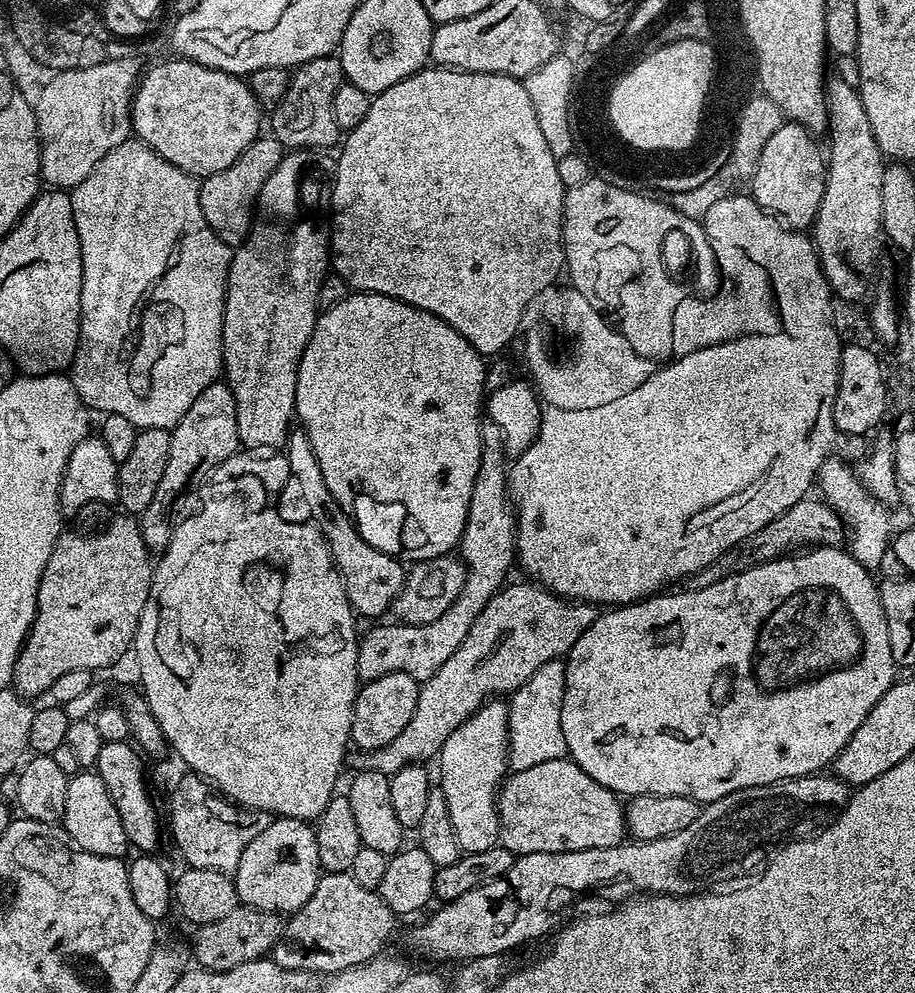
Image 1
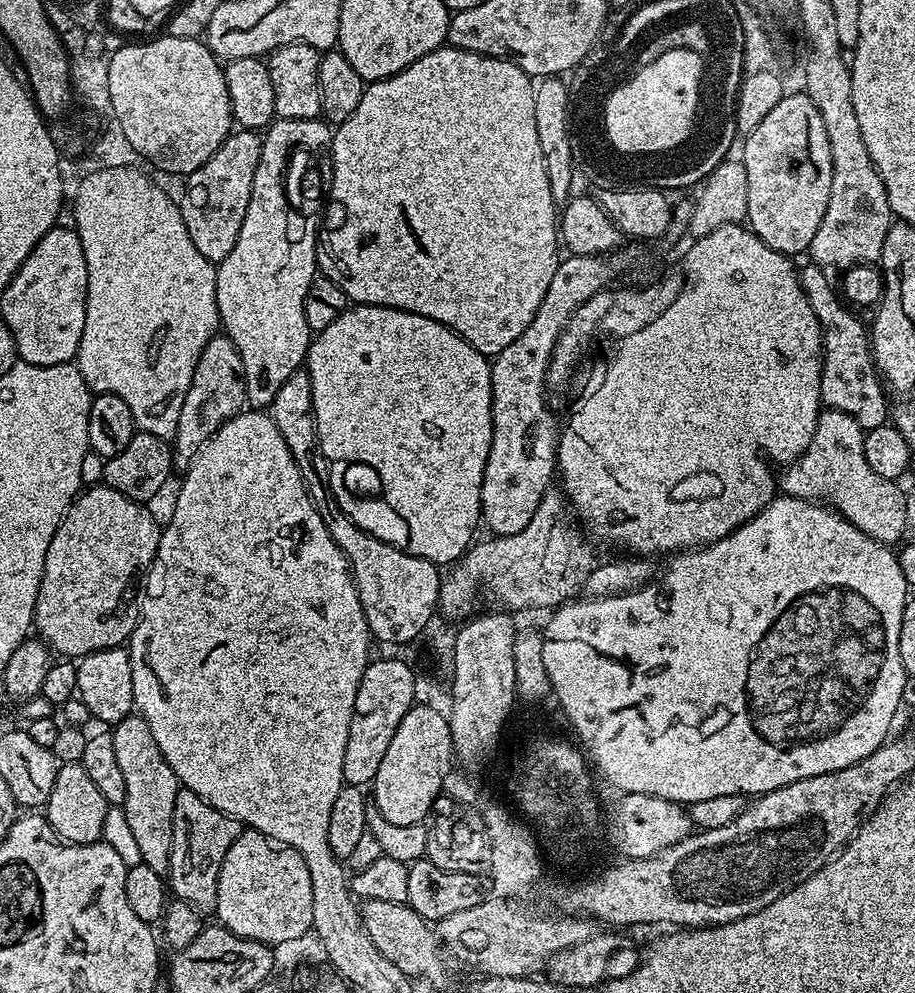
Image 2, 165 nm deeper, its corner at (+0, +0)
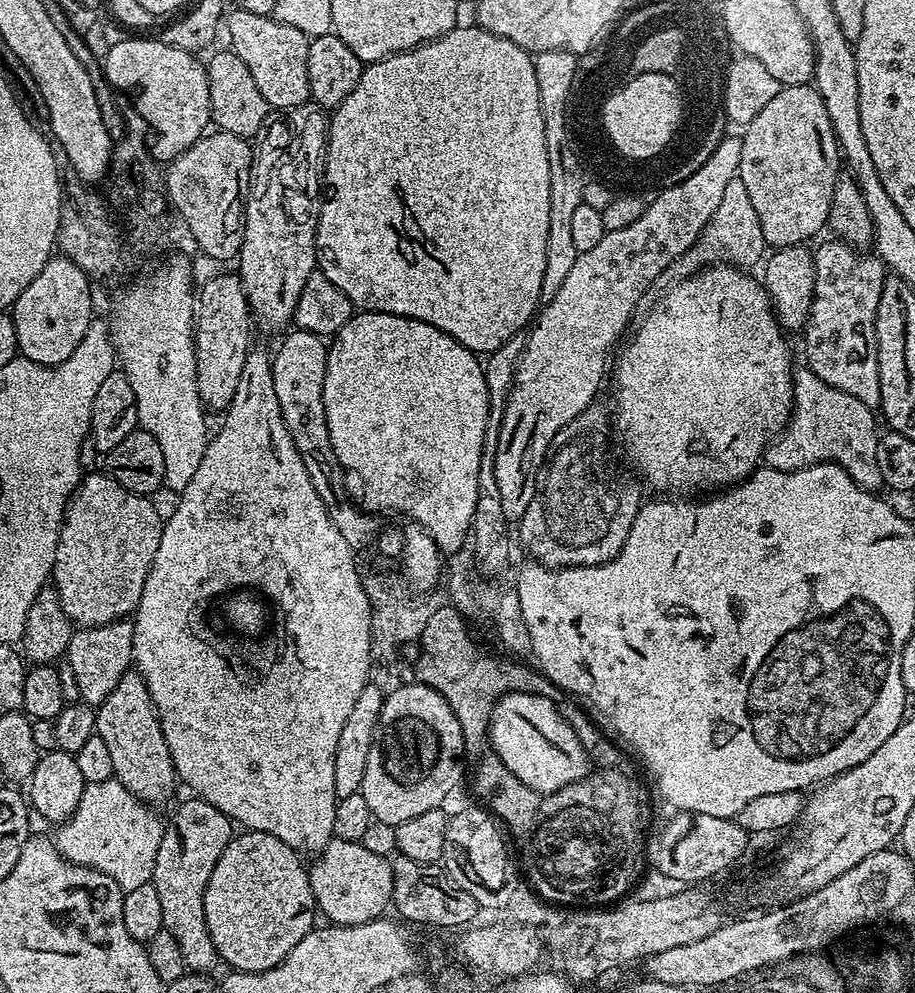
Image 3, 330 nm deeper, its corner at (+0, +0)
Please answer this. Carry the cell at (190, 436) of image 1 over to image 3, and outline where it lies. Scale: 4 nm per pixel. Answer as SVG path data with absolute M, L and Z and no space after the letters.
M239 275L212 276L201 288L199 285L198 307L194 312L196 381L200 401L205 409L227 409L234 398L234 390L238 390L238 378L242 378L242 365L253 343L252 328L252 308Z

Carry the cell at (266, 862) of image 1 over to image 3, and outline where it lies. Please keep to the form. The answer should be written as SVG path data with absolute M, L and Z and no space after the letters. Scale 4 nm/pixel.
M244 830L233 835L232 840L226 846L226 850L222 850L222 858L218 858L218 866L214 866L214 874L210 874L210 882L204 891L204 909L206 910L206 930L210 930L210 938L214 942L214 950L217 957L221 961L224 960L229 965L229 969L238 972L261 972L262 970L270 970L274 966L278 966L286 958L286 954L290 954L290 950L294 950L294 946L298 946L298 942L302 942L302 938L306 938L306 934L312 931L318 920L318 909L316 899L312 893L310 886L310 878L308 877L308 868L303 864L301 853L295 852L290 846L286 846L286 842L282 842L274 834L266 834L265 832L254 832Z

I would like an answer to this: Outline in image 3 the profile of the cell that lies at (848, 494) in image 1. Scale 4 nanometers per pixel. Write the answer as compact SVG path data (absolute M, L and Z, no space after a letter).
M807 366L797 367L792 374L792 416L787 428L763 449L763 463L774 472L803 472L815 464L836 464L849 480L876 492L885 487L878 468L881 433L876 432L876 416L858 398L826 386Z

